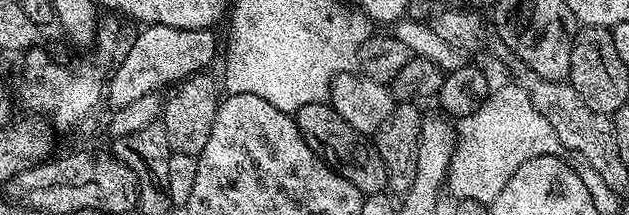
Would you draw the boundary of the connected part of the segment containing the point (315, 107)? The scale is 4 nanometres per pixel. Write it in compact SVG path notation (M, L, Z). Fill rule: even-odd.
M308 103L308 107L300 107L293 114L294 122L298 124L300 135L304 135L304 143L312 147L317 157L321 157L331 169L335 169L341 177L347 177L363 195L383 192L388 186L388 171L386 161L380 155L377 144L358 133L329 103Z

